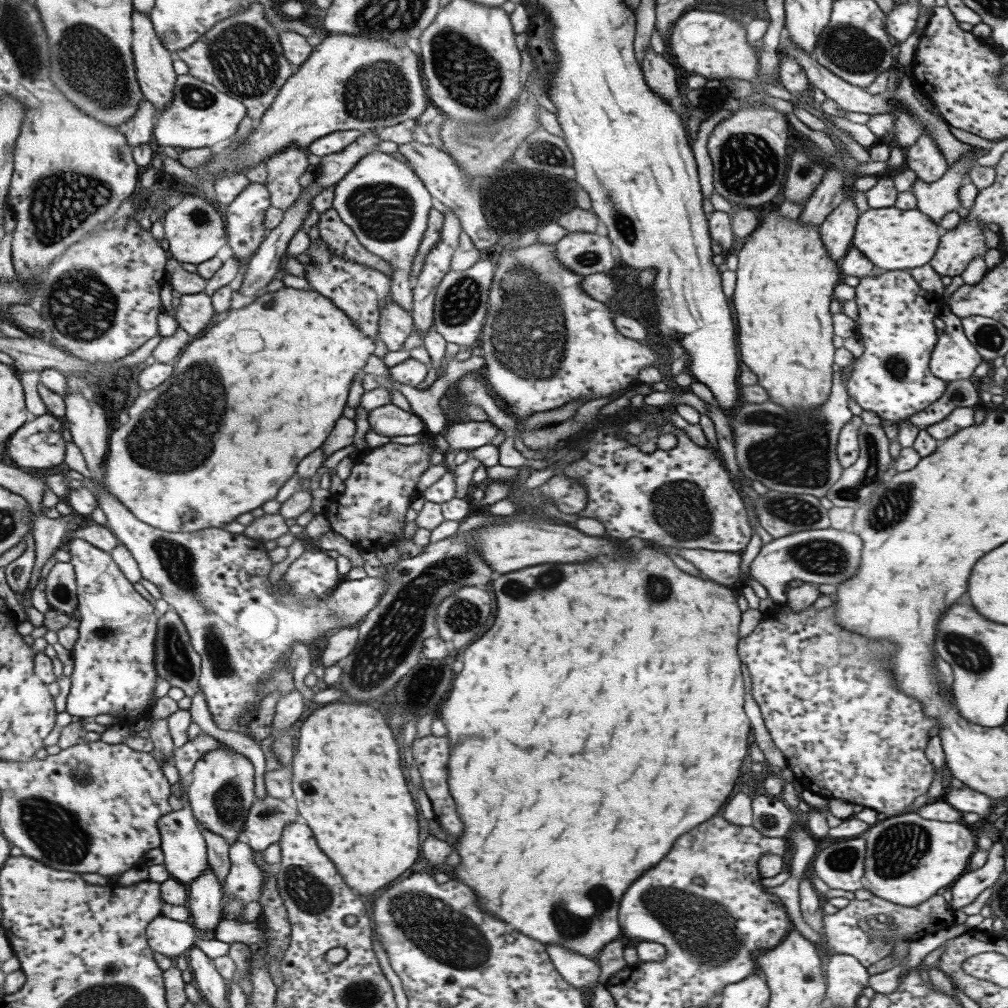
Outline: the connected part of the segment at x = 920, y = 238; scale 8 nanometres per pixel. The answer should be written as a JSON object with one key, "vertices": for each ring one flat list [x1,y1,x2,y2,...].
{"vertices":[[916,208,867,209,857,217,854,227,851,247,862,252,872,266,885,271,902,271,927,264,935,252,942,232,939,225]]}

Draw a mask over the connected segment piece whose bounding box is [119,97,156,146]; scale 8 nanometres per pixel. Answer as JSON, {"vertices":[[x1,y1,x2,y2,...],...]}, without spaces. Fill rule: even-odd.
{"vertices":[[145,97,140,100,138,106,134,115,131,115,130,119,127,119,119,128,119,132,126,137,127,144,131,146,145,144,151,140,156,118,155,107,151,106]]}

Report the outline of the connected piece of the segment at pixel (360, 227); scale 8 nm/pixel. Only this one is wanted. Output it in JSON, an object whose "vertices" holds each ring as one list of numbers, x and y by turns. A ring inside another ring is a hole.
{"vertices":[[380,151,364,154,349,172,334,184,332,209,339,215,343,224,354,232,359,244,362,244,367,252,390,264,390,298,409,314,412,307,411,265,427,226,431,200,429,192,410,166]]}

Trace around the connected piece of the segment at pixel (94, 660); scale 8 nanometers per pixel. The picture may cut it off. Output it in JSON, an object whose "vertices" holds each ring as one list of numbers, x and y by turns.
{"vertices":[[79,538,71,540,67,546,75,569,76,612,79,622,76,627,78,637,71,650,74,669,65,710,72,718,86,720,92,720,97,714,109,714,117,724,131,726,144,720,143,714,150,708,150,698,158,679,154,671,154,634,158,620,156,610,133,589,111,560,109,553]]}

